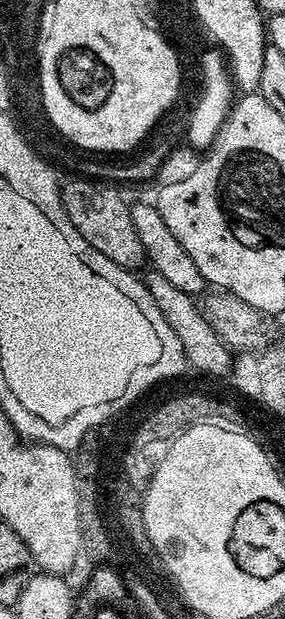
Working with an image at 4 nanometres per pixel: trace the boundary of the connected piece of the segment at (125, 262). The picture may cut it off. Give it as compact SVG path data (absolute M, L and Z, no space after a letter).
M72 177L69 183L63 184L60 199L64 203L64 211L70 217L74 229L86 237L98 253L102 253L119 267L135 272L136 267L145 266L146 256L142 241L138 237L138 229L134 229L132 209L129 200L124 200L124 195L119 191L119 186L109 185L95 178Z

